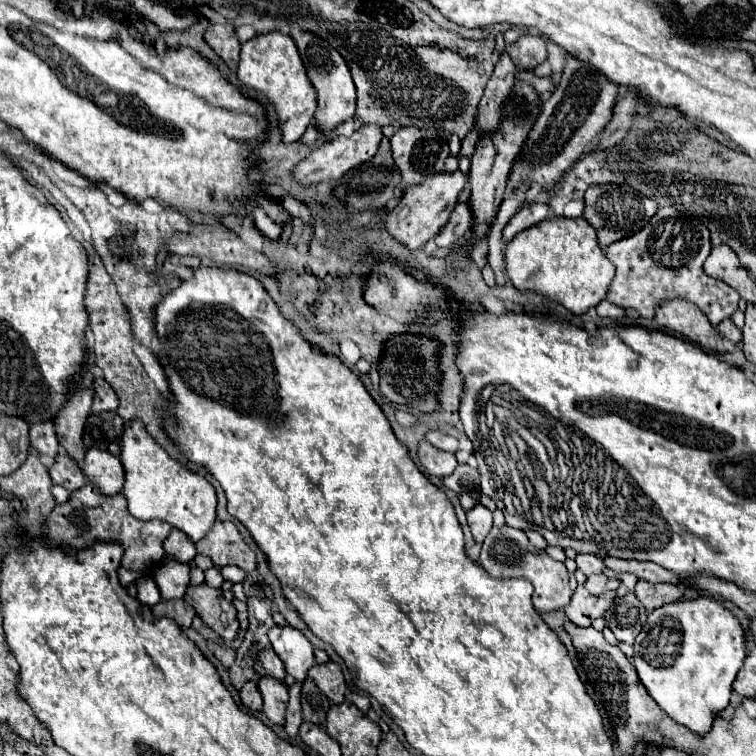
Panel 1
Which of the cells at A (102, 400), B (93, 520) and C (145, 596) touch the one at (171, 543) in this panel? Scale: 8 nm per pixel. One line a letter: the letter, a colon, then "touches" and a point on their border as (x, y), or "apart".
A: apart
B: touches (163, 542)
C: apart

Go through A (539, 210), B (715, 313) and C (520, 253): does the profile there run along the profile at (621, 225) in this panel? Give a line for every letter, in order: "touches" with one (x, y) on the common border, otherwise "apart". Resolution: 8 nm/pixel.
A: apart
B: touches (632, 233)
C: touches (595, 231)

